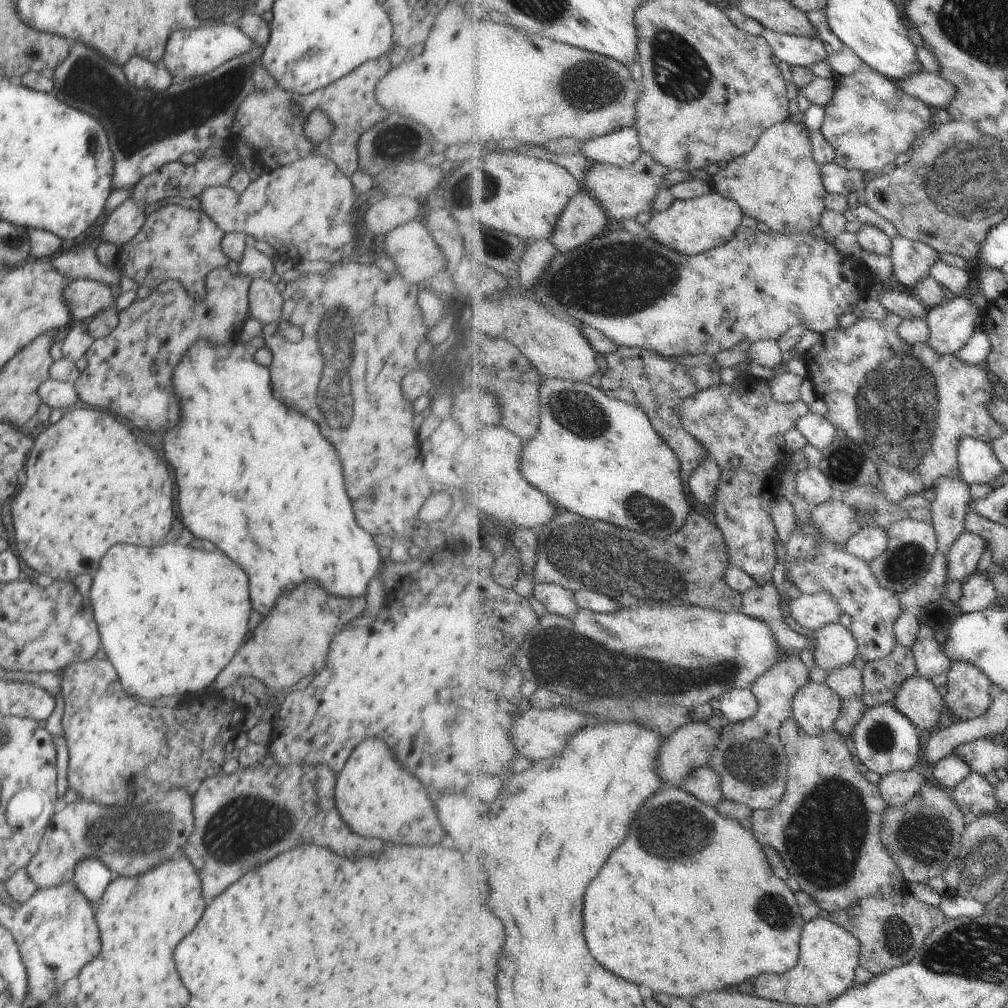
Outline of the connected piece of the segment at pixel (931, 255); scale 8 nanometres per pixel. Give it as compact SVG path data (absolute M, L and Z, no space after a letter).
M904 236L893 238L894 253L891 255L893 262L894 278L903 288L912 291L914 286L930 275L930 268L940 259L940 253L924 242L911 240Z

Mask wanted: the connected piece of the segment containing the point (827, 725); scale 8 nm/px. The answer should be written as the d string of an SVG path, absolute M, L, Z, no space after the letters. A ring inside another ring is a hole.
M813 681L801 688L793 702L795 717L800 726L815 737L835 730L835 724L841 718L842 707L842 697L836 690L826 683L815 683Z

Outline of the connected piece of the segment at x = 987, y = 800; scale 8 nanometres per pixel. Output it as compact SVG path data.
M970 773L954 790L954 800L965 815L966 825L981 816L996 812L997 798L994 796L994 789L984 777L986 776Z

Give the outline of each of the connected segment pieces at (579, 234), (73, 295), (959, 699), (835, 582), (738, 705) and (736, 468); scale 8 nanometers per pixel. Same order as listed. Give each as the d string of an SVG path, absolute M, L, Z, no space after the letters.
M584 188L570 202L551 240L561 254L577 250L604 234L610 222L608 216L602 202Z
M91 279L72 280L63 288L62 298L73 323L89 321L100 311L115 306L113 288Z
M954 661L951 664L950 670L948 670L947 677L949 681L947 683L947 693L945 694L945 705L948 706L950 714L956 718L956 723L965 723L972 719L984 716L990 705L993 703L995 697L993 693L993 684L976 665L964 661Z
M812 515L805 520L786 544L790 579L803 593L832 591L835 594L845 612L853 618L851 629L859 642L859 655L866 664L888 658L899 643L895 626L905 613L901 607L901 595L879 583L872 563L848 552L834 540L824 543L824 534L818 530L818 519Z
M752 687L728 691L722 698L721 711L728 723L743 723L753 719L761 709Z
M752 378L752 380L738 380L736 384L720 384L708 390L698 392L696 396L686 400L684 405L684 426L690 434L694 434L706 448L710 455L721 465L723 471L720 490L718 490L718 504L713 506L714 521L722 528L726 544L728 544L731 564L742 568L751 574L760 585L768 584L774 580L776 566L780 562L778 556L778 526L774 522L774 502L781 496L781 477L786 466L786 436L789 430L796 428L798 420L807 416L810 406L804 400L794 404L780 404L773 396L772 385L766 380Z

